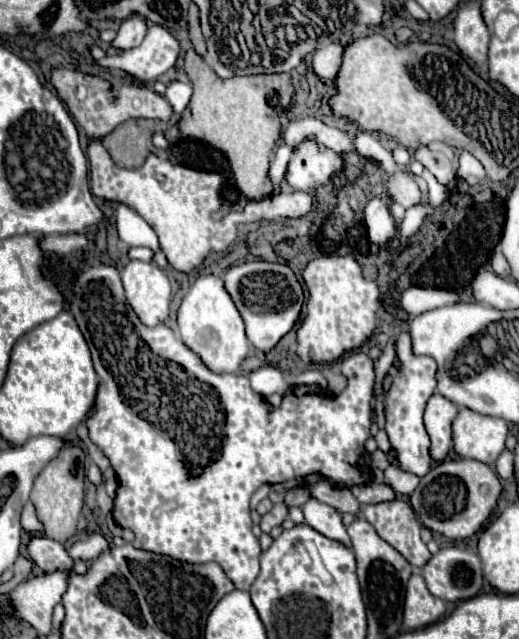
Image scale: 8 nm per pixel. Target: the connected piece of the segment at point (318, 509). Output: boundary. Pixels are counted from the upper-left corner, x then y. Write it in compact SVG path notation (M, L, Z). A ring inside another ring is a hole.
M309 498L305 504L303 504L303 514L305 514L305 522L315 528L317 532L321 532L323 536L331 538L331 540L339 540L343 542L345 546L349 546L349 534L347 534L347 528L343 524L343 514L329 506L329 504L323 504L319 502L317 498Z

